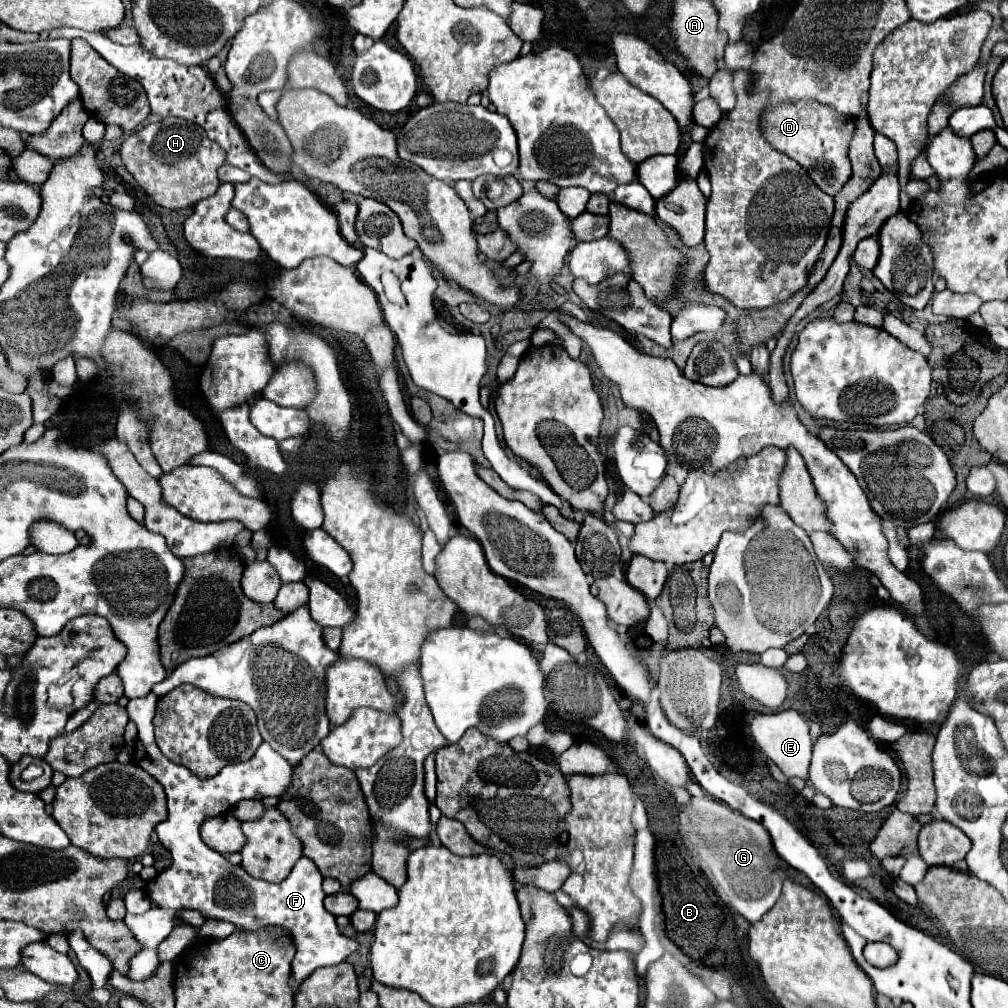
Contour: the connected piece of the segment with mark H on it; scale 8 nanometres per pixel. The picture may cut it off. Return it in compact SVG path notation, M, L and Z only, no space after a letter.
M176 117L150 123L126 137L120 147L120 157L140 187L166 209L186 209L214 195L220 185L216 171L226 161L224 149L212 143L200 125Z

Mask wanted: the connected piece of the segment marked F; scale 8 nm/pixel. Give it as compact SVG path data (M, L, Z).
M152 693L140 699L130 699L126 711L130 715L130 721L134 721L138 727L134 761L164 787L168 797L168 819L156 825L156 835L160 843L170 851L172 867L162 871L146 885L148 897L152 899L152 903L156 903L156 907L152 907L142 916L127 913L124 917L124 922L140 943L140 951L130 959L128 979L144 981L156 973L156 969L160 967L158 945L171 933L175 926L172 921L176 919L176 913L180 909L196 909L204 917L230 921L246 931L256 931L268 925L284 927L286 931L290 931L296 947L292 969L292 977L296 981L304 981L318 967L336 965L344 961L350 953L358 949L358 943L354 939L344 937L338 929L336 917L324 909L324 877L308 857L300 857L282 883L268 883L248 875L240 865L232 865L224 855L206 847L206 843L200 839L200 825L204 823L204 819L226 813L242 799L282 795L290 785L292 765L284 761L282 755L278 755L264 741L248 761L228 765L218 775L200 779L188 767L166 759L166 755L156 747L152 729L156 701L158 697Z

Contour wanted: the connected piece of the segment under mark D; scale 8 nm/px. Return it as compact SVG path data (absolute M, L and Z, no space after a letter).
M802 99L794 103L776 103L776 107L768 107L764 111L764 127L762 135L764 139L778 151L786 153L794 161L798 161L812 181L828 195L836 195L844 183L850 179L850 159L848 159L848 147L856 131L856 119L838 115L832 107L826 107L824 103Z

